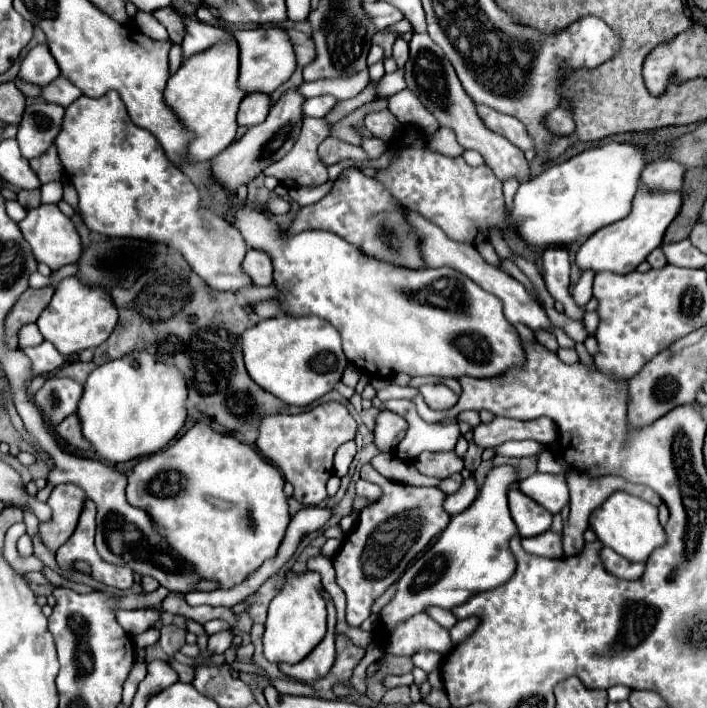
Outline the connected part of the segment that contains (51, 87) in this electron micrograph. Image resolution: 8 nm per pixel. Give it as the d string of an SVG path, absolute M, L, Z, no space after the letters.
M57 77L53 83L43 87L43 99L49 103L57 103L61 107L69 107L81 95L83 95L81 89L77 93L77 87L65 77Z

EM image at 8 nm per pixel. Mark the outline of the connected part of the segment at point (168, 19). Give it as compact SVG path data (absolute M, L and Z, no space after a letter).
M163 7L163 9L157 9L153 11L155 19L159 23L165 25L165 29L169 31L169 39L171 43L181 43L183 41L183 33L185 33L185 25L181 21L181 17L175 13L173 7Z

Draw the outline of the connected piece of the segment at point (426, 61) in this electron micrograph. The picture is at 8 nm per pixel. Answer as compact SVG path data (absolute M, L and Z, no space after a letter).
M415 33L409 47L411 47L411 57L405 65L407 87L437 117L439 125L449 127L449 129L453 127L453 131L457 133L457 141L465 149L479 151L485 159L485 163L495 171L497 179L501 179L501 181L517 179L519 183L527 183L531 179L531 175L529 175L529 163L523 157L523 151L519 147L515 147L509 139L495 135L493 131L489 131L483 125L483 121L475 113L475 103L469 99L465 89L461 87L461 83L453 71L453 65L449 63L449 59L441 51L441 47L437 47L437 43L433 43L433 39L427 33Z

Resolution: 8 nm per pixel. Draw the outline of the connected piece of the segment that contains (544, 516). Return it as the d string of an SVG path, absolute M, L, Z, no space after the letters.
M517 487L509 491L509 509L521 537L535 537L551 527L553 515L545 511L545 507L523 495Z

